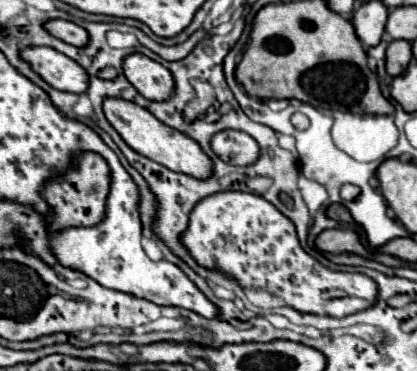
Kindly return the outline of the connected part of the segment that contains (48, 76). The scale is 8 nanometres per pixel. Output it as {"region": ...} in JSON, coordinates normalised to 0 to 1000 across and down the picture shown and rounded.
{"region":[[[118,124],[50,129],[50,162],[60,162],[79,194],[89,194],[132,243],[199,253],[209,243],[209,194],[156,146]]]}

